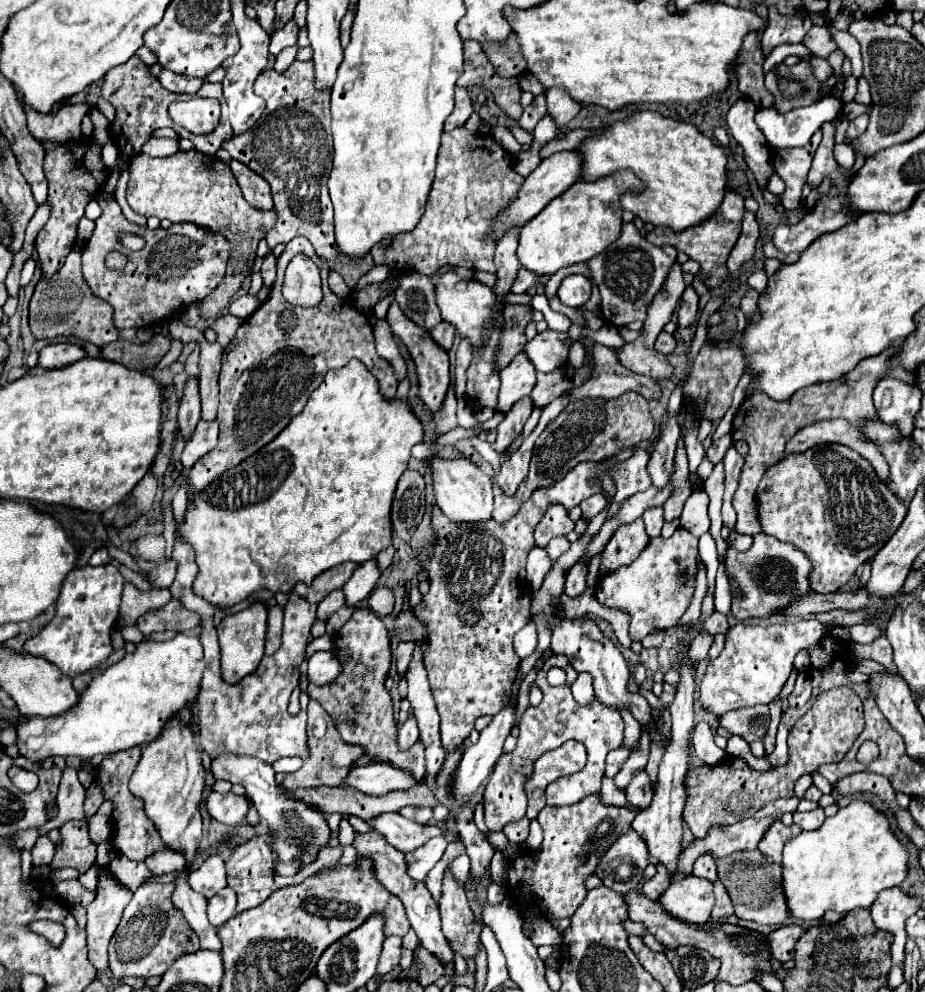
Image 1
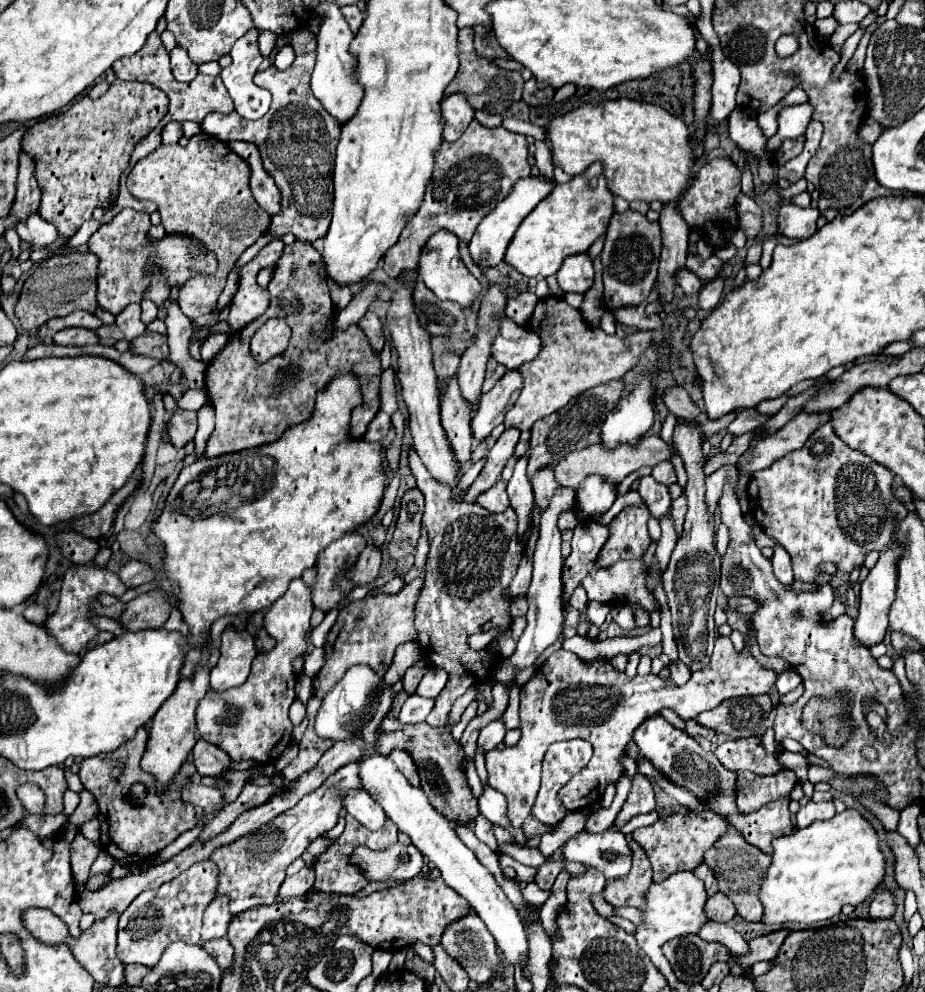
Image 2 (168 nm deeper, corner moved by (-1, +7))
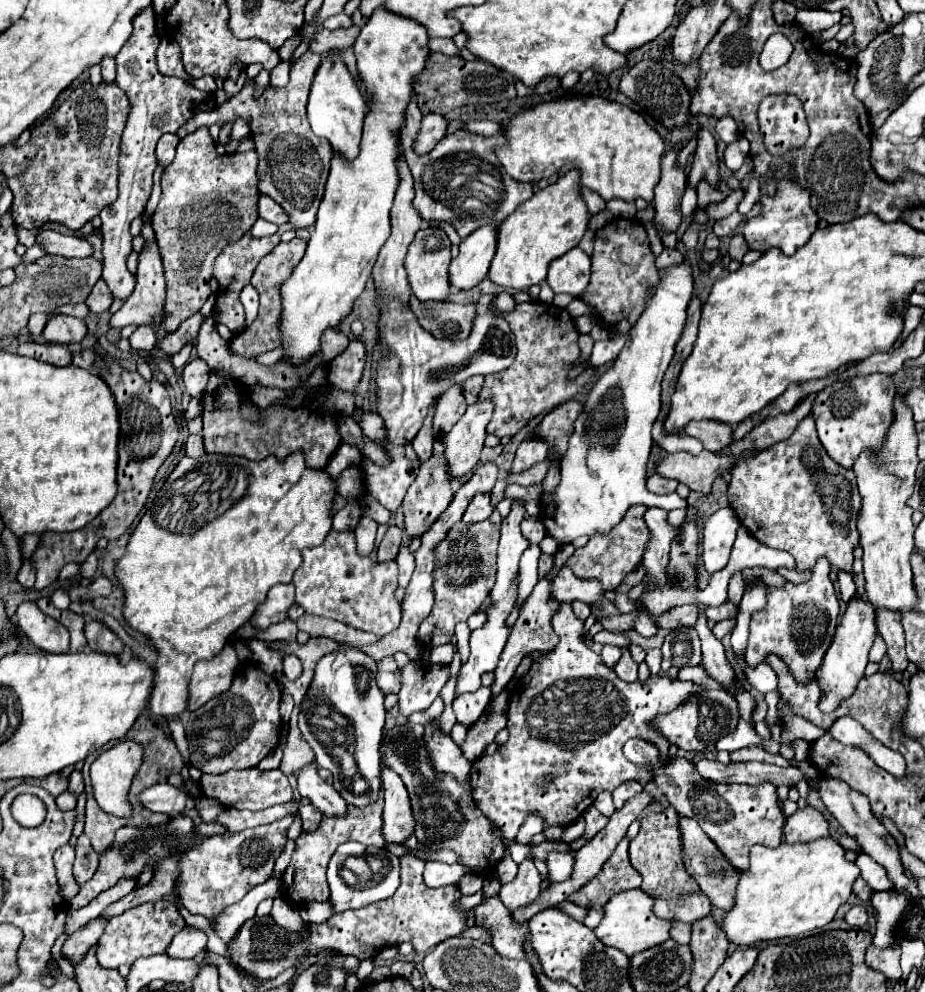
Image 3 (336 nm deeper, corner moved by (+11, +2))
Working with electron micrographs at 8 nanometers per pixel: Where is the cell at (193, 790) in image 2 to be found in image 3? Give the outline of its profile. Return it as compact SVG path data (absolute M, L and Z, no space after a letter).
M157 783L141 793L141 803L151 811L177 817L185 809L185 793L169 783Z

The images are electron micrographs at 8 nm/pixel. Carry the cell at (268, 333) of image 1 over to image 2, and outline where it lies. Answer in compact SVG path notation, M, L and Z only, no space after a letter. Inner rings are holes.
M299 240L285 246L267 290L271 296L267 312L253 320L253 324L237 330L205 372L205 390L217 414L215 430L203 454L207 458L279 440L289 426L311 418L319 390L325 390L325 386L341 374L353 374L359 380L363 396L363 402L351 412L349 436L359 440L379 412L379 356L371 350L367 336L357 324L345 332L333 328L337 308L323 280L321 254L311 244ZM269 318L283 318L291 324L291 340L283 354L265 364L257 364L249 352L249 340Z

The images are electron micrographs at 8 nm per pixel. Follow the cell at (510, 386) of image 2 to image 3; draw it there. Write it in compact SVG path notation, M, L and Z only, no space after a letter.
M489 399L477 401L467 407L465 415L443 437L449 473L455 479L477 467L479 453L487 437L485 427L491 421L491 415L493 415L493 403Z

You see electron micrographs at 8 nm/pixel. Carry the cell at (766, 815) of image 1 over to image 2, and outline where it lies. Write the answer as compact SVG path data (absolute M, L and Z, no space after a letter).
M705 810L701 814L671 814L667 818L659 818L651 826L637 828L633 832L633 840L645 850L647 858L651 860L653 880L663 882L675 872L695 870L703 862L705 850L717 840L717 836L721 836L721 832L727 832L729 828L729 822L711 810Z

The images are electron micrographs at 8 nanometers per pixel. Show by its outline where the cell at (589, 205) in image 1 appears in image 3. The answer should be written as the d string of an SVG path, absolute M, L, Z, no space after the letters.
M571 169L557 183L539 189L529 201L521 203L497 231L497 253L489 267L489 279L501 287L529 289L547 277L549 263L571 251L583 239L589 225L589 211L581 195L581 171Z

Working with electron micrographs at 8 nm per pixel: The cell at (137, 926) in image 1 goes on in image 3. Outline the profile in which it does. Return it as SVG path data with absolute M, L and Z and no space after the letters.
M181 881L173 887L173 893L175 893L173 901L157 901L157 903L147 901L139 907L133 907L113 917L105 927L105 933L99 937L99 951L97 951L99 963L107 969L117 969L119 965L133 965L139 957L165 953L175 933L179 933L185 927L185 919L179 913L181 897L177 889L181 889Z

